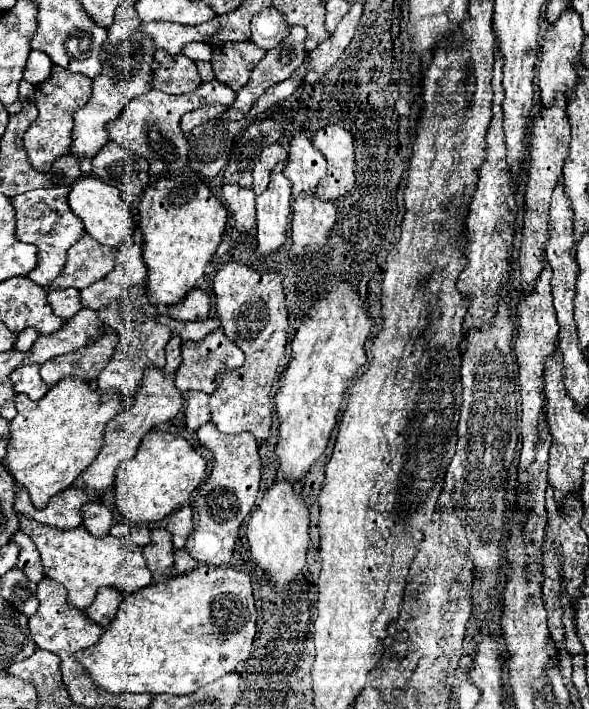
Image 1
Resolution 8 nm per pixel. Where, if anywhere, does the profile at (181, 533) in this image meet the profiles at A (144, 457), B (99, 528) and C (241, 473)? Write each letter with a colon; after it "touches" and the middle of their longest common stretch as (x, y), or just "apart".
A: touches (177, 509)
B: apart
C: touches (192, 525)

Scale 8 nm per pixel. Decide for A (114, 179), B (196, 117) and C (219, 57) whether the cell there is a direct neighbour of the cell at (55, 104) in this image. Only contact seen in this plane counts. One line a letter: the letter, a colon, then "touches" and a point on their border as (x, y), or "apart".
A: apart
B: apart
C: apart

